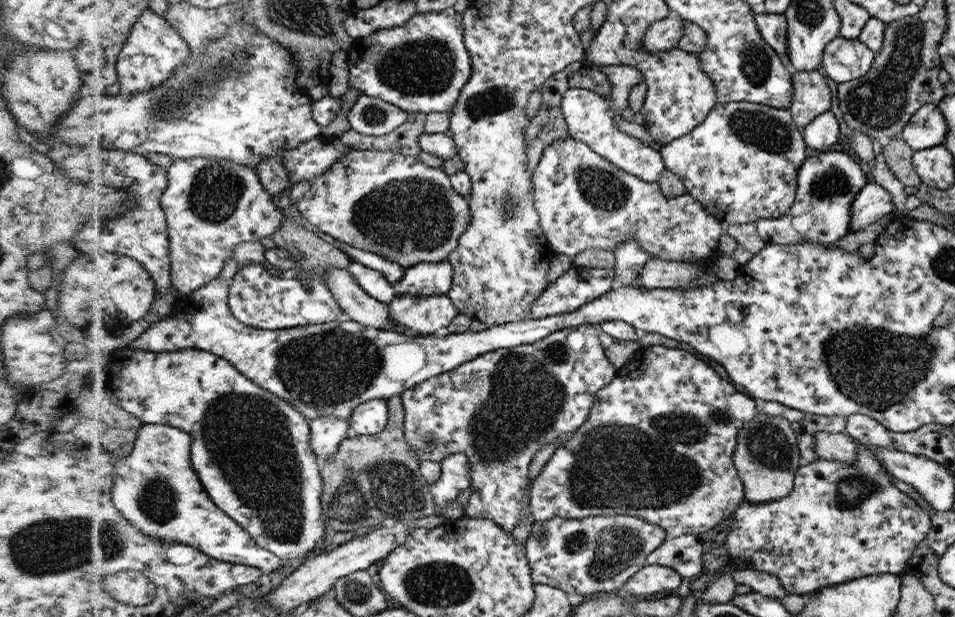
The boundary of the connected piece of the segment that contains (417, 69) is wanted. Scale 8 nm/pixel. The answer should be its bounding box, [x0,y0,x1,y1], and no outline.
[348,8,472,113]

